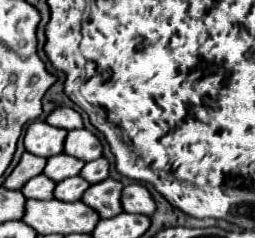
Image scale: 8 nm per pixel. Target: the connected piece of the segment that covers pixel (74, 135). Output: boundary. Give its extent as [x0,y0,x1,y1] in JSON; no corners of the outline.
[64,128,102,162]

